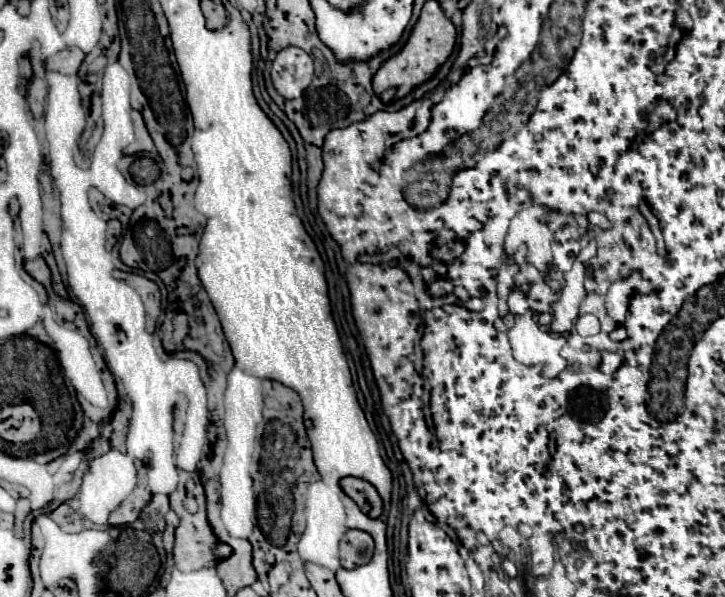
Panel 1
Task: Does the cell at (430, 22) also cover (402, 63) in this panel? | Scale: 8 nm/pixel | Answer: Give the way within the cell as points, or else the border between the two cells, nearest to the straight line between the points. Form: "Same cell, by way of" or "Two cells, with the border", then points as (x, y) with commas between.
Same cell, by way of (402, 62)

